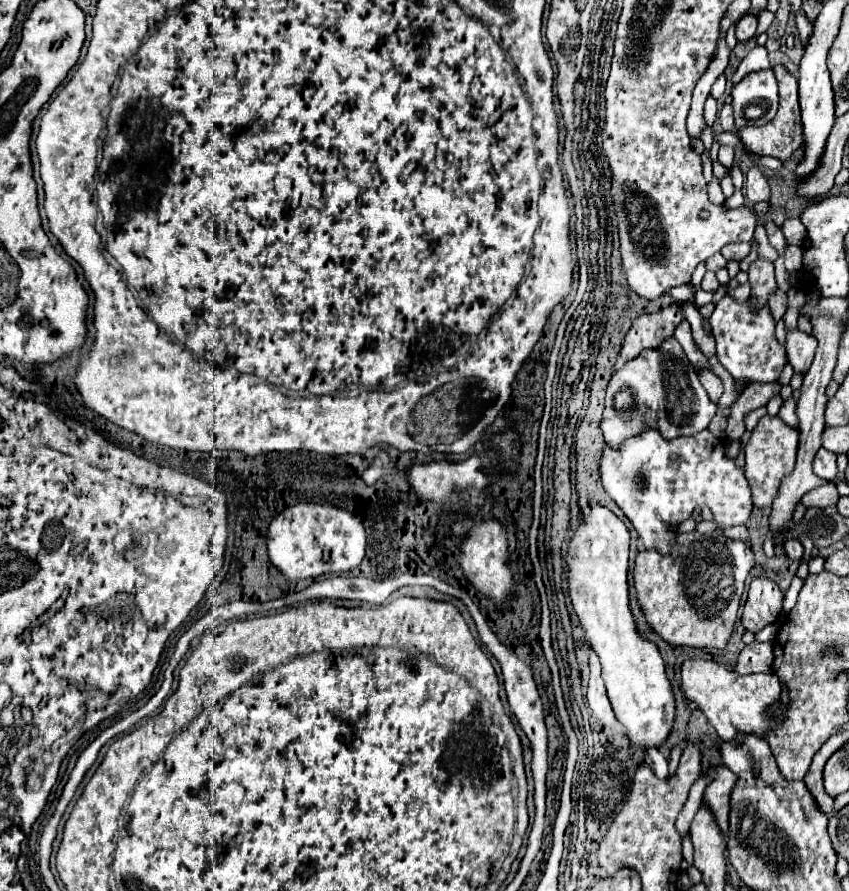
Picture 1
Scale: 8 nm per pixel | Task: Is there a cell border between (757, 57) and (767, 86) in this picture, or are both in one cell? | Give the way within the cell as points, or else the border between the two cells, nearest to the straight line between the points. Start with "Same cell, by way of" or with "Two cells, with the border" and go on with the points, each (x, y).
Two cells, with the border (732, 84), (738, 83), (738, 80), (747, 75), (747, 73), (752, 73), (753, 71), (758, 70), (767, 70), (771, 68)

